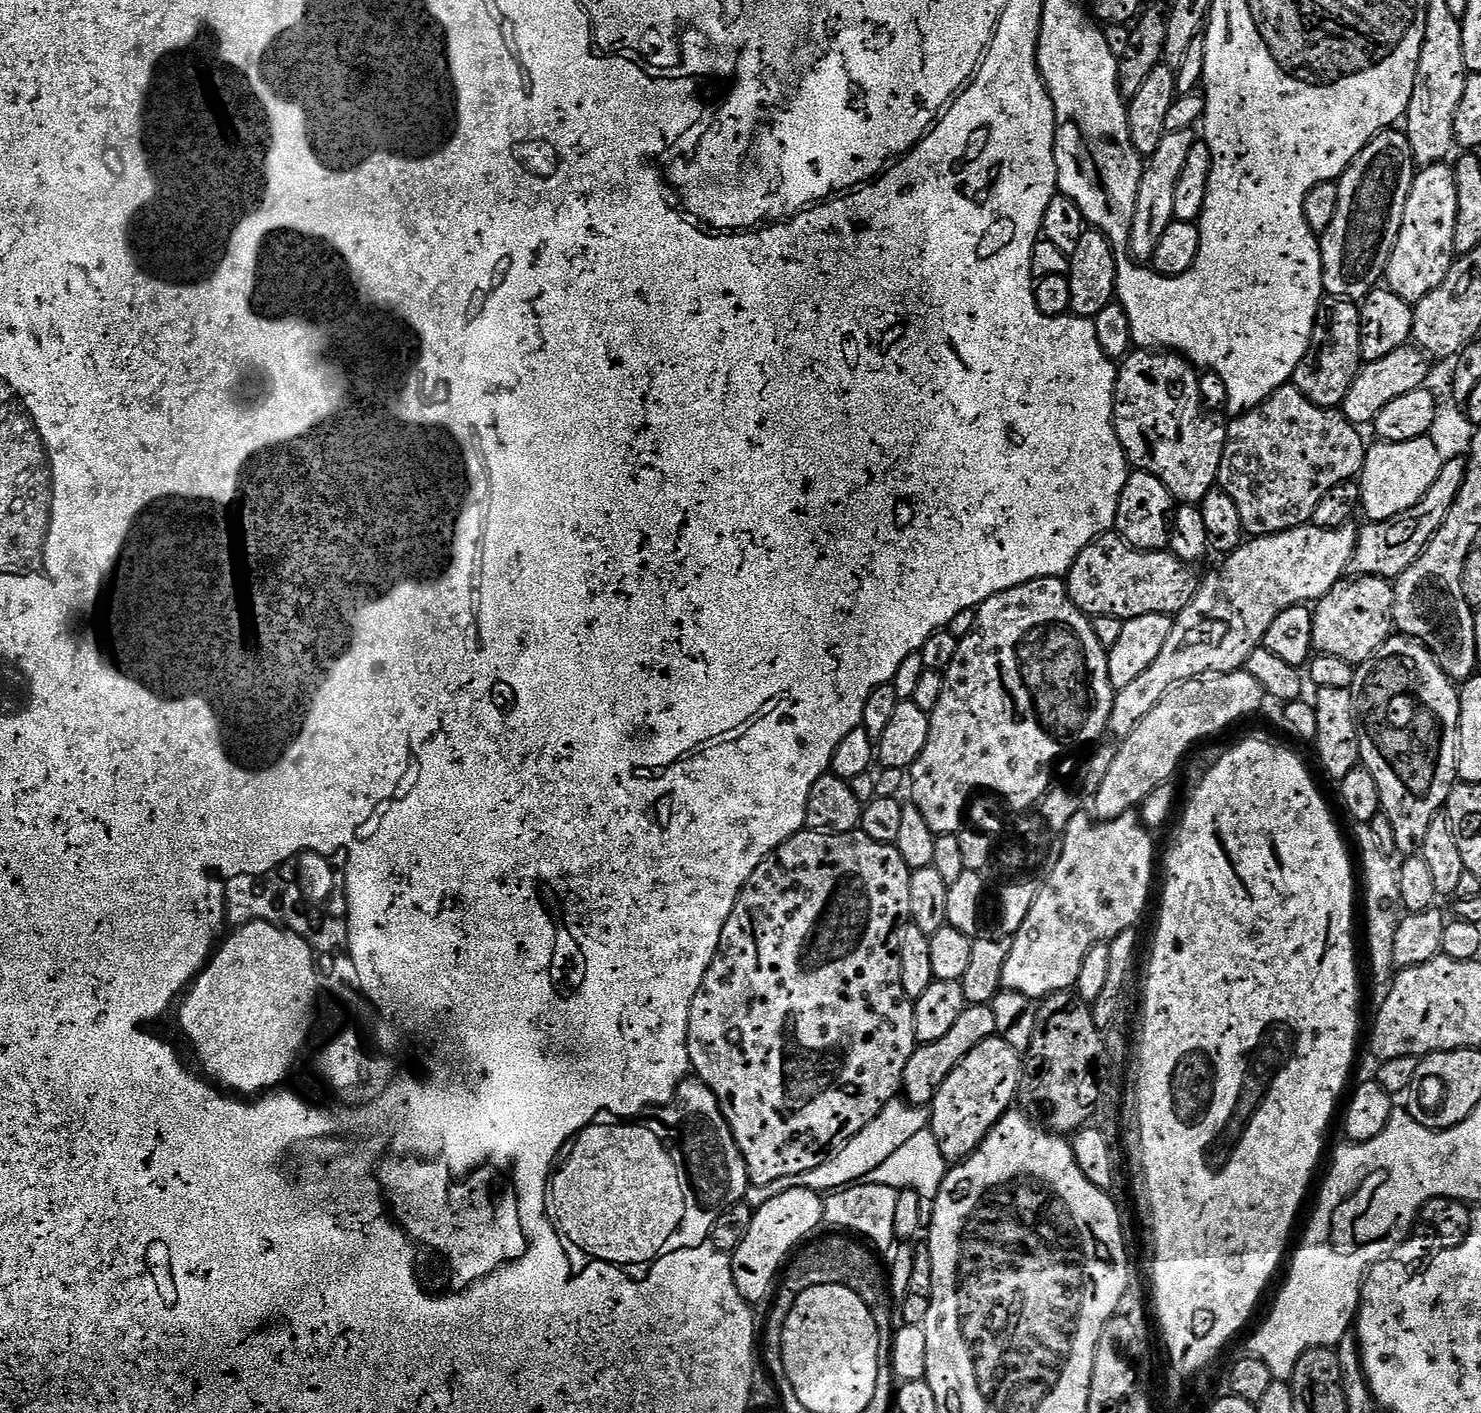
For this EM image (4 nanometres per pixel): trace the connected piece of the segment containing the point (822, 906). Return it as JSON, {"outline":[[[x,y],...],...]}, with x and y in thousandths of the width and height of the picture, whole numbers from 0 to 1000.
{"outline":[[[544,587],[535,590],[530,597],[525,599],[513,611],[512,616],[509,616],[509,619],[506,619],[504,627],[502,631],[500,631],[498,638],[496,641],[496,644],[493,647],[493,650],[490,650],[490,655],[488,658],[488,664],[486,665],[485,672],[479,681],[479,686],[477,686],[477,692],[474,695],[474,698],[471,701],[469,709],[466,712],[465,752],[467,758],[485,777],[486,787],[490,791],[490,794],[496,803],[497,810],[500,812],[500,816],[502,817],[504,828],[505,829],[505,837],[508,841],[516,841],[516,842],[519,842],[521,841],[523,837],[525,837],[525,834],[533,834],[539,831],[544,831],[552,825],[555,825],[555,822],[558,822],[560,819],[564,818],[602,778],[606,778],[608,775],[612,752],[614,752],[614,749],[619,745],[620,740],[619,732],[617,732],[617,709],[613,706],[612,701],[609,701],[609,678],[608,677],[606,669],[603,666],[610,660],[611,657],[614,656],[616,650],[614,647],[615,621],[616,615],[612,613],[612,607],[609,607],[609,604],[606,602],[604,597],[590,596],[590,593],[587,593],[582,587],[572,589],[571,590],[558,590],[557,589]]]}

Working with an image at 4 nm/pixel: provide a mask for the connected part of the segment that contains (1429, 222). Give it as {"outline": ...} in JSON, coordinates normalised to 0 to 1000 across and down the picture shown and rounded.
{"outline":[[[977,115],[959,118],[953,125],[947,160],[937,183],[936,203],[944,211],[955,214],[963,211],[976,197],[982,183],[982,157],[984,154],[984,132],[982,121]]]}

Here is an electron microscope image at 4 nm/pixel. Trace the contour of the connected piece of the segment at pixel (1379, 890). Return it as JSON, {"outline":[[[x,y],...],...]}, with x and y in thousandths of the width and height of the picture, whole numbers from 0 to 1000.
{"outline":[[[916,583],[916,600],[918,602],[917,614],[921,616],[921,628],[920,626],[920,643],[921,640],[921,657],[924,659],[924,679],[926,682],[926,702],[930,708],[935,708],[940,698],[941,689],[941,661],[947,650],[945,633],[944,633],[944,614],[941,607],[933,604],[930,599],[930,590],[928,590],[926,583]]]}

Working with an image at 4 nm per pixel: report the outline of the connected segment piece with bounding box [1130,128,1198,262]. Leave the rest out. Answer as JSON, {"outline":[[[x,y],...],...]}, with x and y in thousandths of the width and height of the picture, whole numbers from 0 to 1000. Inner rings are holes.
{"outline":[[[804,91],[795,93],[787,93],[782,106],[774,111],[774,118],[770,122],[768,140],[764,155],[764,179],[768,185],[777,185],[779,177],[782,177],[782,171],[793,155],[793,134],[795,132],[795,126],[798,123],[798,117],[801,117],[801,111],[804,109],[804,103],[809,100],[809,96]]]}

